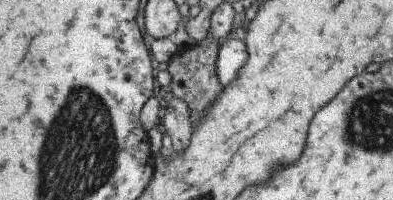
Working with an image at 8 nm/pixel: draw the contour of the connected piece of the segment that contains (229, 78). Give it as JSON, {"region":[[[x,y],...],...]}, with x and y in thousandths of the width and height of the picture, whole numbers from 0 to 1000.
{"region":[[[608,195],[578,200],[557,235],[555,285],[550,290],[550,365],[557,410],[567,430],[588,420],[603,380],[603,360],[623,330],[628,310],[628,250],[623,220]]]}

